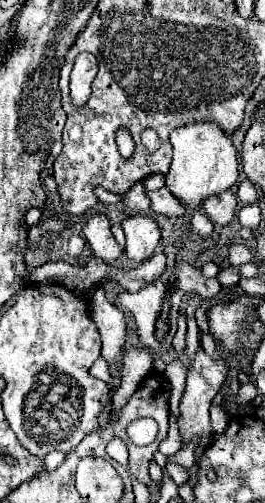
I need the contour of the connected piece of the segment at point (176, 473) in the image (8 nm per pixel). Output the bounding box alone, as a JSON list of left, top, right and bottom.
[167,463,189,485]

